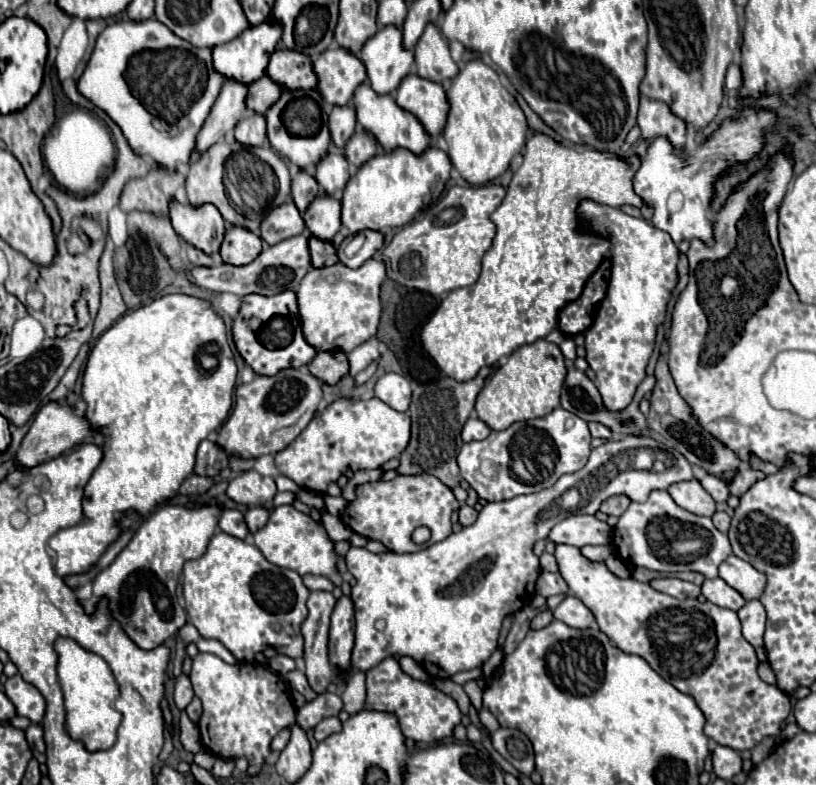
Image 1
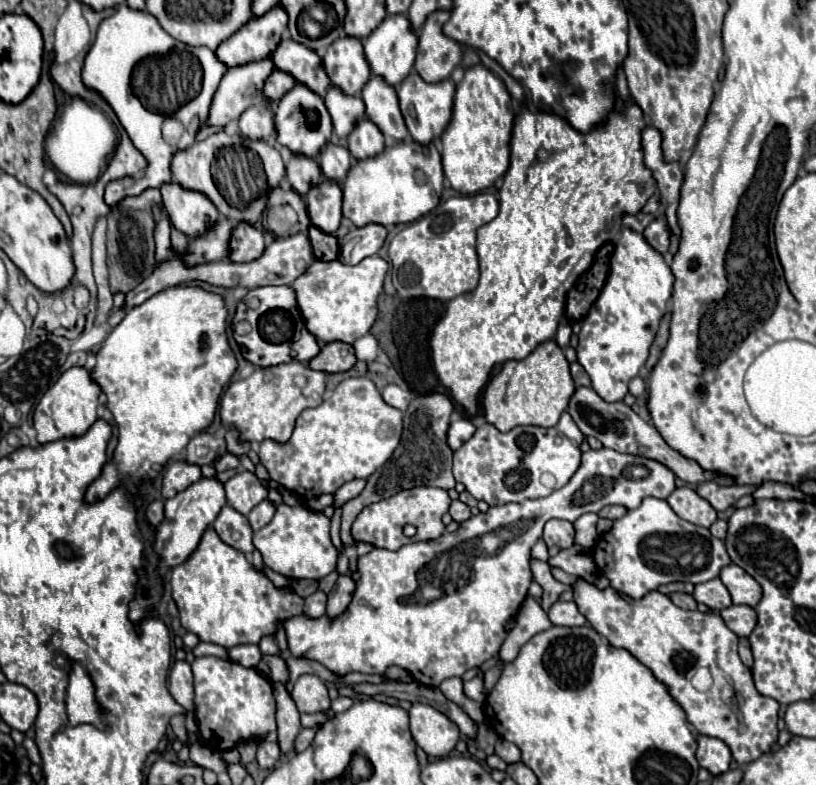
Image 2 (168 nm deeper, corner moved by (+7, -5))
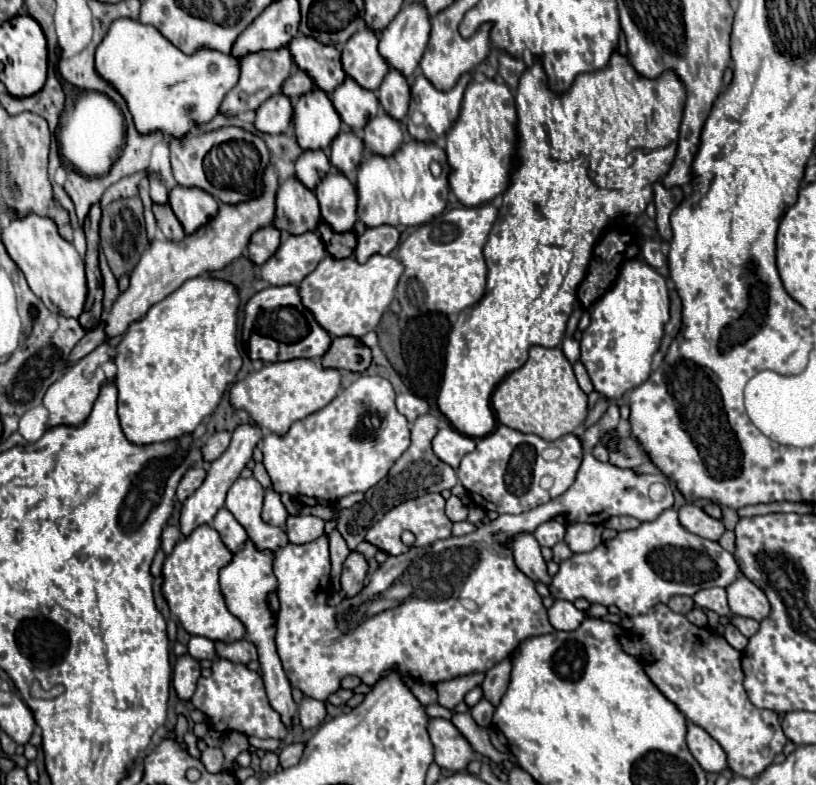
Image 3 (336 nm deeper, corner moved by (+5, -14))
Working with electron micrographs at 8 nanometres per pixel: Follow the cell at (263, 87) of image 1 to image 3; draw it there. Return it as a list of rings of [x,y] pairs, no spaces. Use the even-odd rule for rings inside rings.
[[[296,70],[296,72],[286,80],[286,84],[284,84],[284,88],[282,88],[282,92],[284,92],[286,96],[290,96],[292,100],[298,98],[298,96],[302,96],[302,94],[308,94],[310,90],[314,90],[314,80],[312,80],[310,74],[304,72],[304,70]]]

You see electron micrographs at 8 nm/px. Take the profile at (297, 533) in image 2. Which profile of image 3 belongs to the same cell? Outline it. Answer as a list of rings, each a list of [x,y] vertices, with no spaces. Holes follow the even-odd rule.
[[[586,452],[586,454],[584,454],[584,460],[582,460],[582,464],[580,464],[580,468],[578,468],[578,478],[574,480],[574,484],[572,484],[572,486],[570,486],[560,498],[554,498],[554,500],[550,500],[548,504],[542,504],[542,506],[538,506],[538,508],[534,508],[534,510],[528,510],[528,512],[522,512],[522,514],[518,514],[518,516],[514,516],[514,514],[500,514],[494,522],[488,522],[488,524],[480,526],[474,534],[466,534],[466,536],[460,536],[460,538],[450,536],[450,538],[446,538],[446,540],[438,540],[438,542],[434,542],[434,544],[430,544],[430,546],[424,546],[424,548],[410,548],[406,554],[390,556],[390,558],[388,558],[388,560],[386,560],[386,562],[384,562],[384,564],[382,564],[382,566],[370,576],[370,582],[362,588],[360,594],[356,594],[354,598],[346,598],[346,600],[342,600],[338,606],[329,606],[327,604],[327,595],[322,592],[322,589],[330,588],[329,539],[326,538],[326,536],[320,536],[320,538],[317,538],[308,544],[288,544],[286,548],[276,550],[276,560],[274,560],[274,574],[276,574],[276,578],[278,578],[278,600],[280,600],[276,646],[278,646],[280,660],[282,660],[282,664],[284,664],[286,676],[288,676],[292,688],[298,688],[304,696],[308,696],[308,698],[316,698],[316,700],[326,700],[330,694],[334,694],[336,690],[340,690],[340,682],[342,682],[342,678],[344,678],[344,676],[350,676],[350,674],[362,678],[364,684],[374,686],[374,684],[378,682],[378,678],[380,678],[384,672],[392,670],[392,668],[400,668],[400,672],[410,674],[414,680],[420,680],[420,682],[426,682],[426,684],[436,684],[436,682],[440,682],[440,680],[450,680],[450,678],[456,678],[456,676],[462,676],[462,674],[472,674],[472,672],[488,672],[488,670],[494,668],[498,662],[502,662],[502,660],[504,660],[504,658],[506,658],[506,656],[508,656],[508,654],[510,654],[510,652],[512,652],[522,640],[526,640],[526,638],[530,638],[530,636],[550,634],[550,632],[554,630],[554,628],[550,626],[550,622],[548,622],[546,608],[544,608],[544,604],[542,604],[540,594],[538,594],[536,588],[534,588],[534,582],[532,582],[526,574],[518,572],[518,568],[516,568],[516,564],[514,564],[510,552],[496,552],[498,548],[504,548],[502,544],[504,544],[512,534],[516,534],[516,532],[524,532],[524,530],[526,530],[526,532],[534,532],[534,528],[538,528],[538,524],[542,524],[542,522],[554,518],[556,514],[566,514],[568,524],[574,524],[576,520],[580,520],[580,522],[588,522],[588,524],[604,524],[604,522],[606,522],[608,518],[612,518],[612,516],[632,516],[632,518],[638,518],[638,520],[642,520],[642,522],[648,522],[648,520],[656,520],[664,510],[672,508],[672,504],[674,504],[672,488],[670,488],[668,480],[666,480],[662,474],[654,474],[654,476],[650,476],[650,474],[642,474],[642,476],[638,476],[638,474],[634,474],[632,470],[620,470],[620,468],[608,464],[608,462],[604,464],[604,462],[596,460],[590,452]],[[656,482],[660,482],[660,484],[666,486],[666,494],[664,494],[664,498],[662,498],[660,502],[654,502],[654,500],[650,500],[650,496],[648,496],[650,486],[656,484]],[[394,584],[402,584],[402,586],[406,588],[404,598],[398,598],[398,606],[396,606],[396,610],[388,610],[388,608],[384,608],[386,604],[378,606],[378,596],[380,596],[382,592],[386,592],[390,586],[394,586]]]

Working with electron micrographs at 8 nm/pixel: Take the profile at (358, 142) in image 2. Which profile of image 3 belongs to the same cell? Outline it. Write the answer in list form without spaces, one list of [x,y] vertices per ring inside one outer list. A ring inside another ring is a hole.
[[[380,110],[378,116],[374,116],[374,120],[370,120],[370,124],[366,124],[366,128],[362,132],[362,140],[364,140],[366,148],[370,148],[374,154],[390,156],[400,148],[402,134],[404,134],[402,122],[392,118],[384,110]]]

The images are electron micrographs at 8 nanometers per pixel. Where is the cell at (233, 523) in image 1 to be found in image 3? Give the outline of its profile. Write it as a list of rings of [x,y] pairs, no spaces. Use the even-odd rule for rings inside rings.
[[[220,508],[220,510],[218,510],[218,514],[216,514],[214,520],[212,520],[212,526],[218,530],[222,542],[224,542],[232,552],[236,552],[238,548],[242,548],[242,544],[244,544],[246,538],[248,538],[246,530],[238,524],[238,520],[236,520],[226,508]]]

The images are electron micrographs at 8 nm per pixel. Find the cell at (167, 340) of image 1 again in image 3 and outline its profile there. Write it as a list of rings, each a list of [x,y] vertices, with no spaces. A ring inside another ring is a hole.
[[[198,276],[198,278],[192,278],[192,280],[186,280],[176,292],[172,292],[168,298],[164,298],[162,302],[154,304],[148,314],[140,320],[140,322],[134,322],[130,324],[128,332],[124,334],[122,342],[118,344],[116,348],[116,366],[118,366],[118,372],[116,372],[116,386],[118,386],[118,416],[120,416],[120,426],[126,434],[126,438],[134,444],[152,444],[152,442],[162,442],[162,440],[172,440],[172,438],[178,438],[182,434],[188,434],[188,432],[194,432],[196,426],[206,418],[210,416],[226,386],[234,382],[240,366],[242,366],[242,358],[240,358],[240,352],[236,348],[236,320],[238,320],[238,306],[240,306],[240,298],[238,298],[238,288],[232,284],[232,282],[226,282],[226,280],[220,280],[220,278],[210,278],[210,276]]]

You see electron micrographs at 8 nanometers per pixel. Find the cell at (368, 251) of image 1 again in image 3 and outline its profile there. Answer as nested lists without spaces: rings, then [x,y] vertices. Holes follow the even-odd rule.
[[[376,226],[368,228],[362,236],[358,236],[358,246],[354,256],[358,262],[366,262],[372,254],[390,254],[400,240],[400,232],[394,226]]]

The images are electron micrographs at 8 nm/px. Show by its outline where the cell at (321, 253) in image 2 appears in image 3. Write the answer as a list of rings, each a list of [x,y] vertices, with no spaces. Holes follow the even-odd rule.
[[[320,222],[318,230],[320,230],[320,236],[322,236],[330,256],[348,258],[354,254],[354,248],[356,248],[356,232],[354,230],[334,232],[326,222]]]

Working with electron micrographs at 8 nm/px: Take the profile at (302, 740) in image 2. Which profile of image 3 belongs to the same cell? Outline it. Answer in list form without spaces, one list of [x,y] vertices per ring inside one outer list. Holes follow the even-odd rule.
[[[304,744],[284,746],[282,752],[280,752],[280,766],[282,768],[290,768],[290,766],[298,764],[298,760],[302,758],[302,752],[304,752]]]

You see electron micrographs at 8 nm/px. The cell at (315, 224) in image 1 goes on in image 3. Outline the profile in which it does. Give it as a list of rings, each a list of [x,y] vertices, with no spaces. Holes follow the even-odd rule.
[[[330,170],[316,186],[320,200],[322,220],[326,220],[334,232],[348,232],[356,222],[358,192],[356,186],[338,170]]]

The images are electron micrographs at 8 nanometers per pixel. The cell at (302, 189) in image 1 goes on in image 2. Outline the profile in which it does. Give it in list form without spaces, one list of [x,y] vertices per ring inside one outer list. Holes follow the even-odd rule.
[[[294,155],[286,165],[286,179],[290,181],[292,189],[304,197],[324,177],[320,175],[320,167],[316,167],[314,159],[308,159],[304,155]]]

